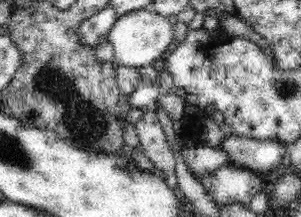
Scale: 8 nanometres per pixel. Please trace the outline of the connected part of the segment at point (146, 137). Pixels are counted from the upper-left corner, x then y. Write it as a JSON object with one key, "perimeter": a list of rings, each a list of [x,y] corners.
{"perimeter":[[[146,110],[135,129],[139,137],[140,147],[150,159],[156,170],[167,176],[167,186],[176,189],[177,181],[174,172],[175,157],[166,141],[164,129],[154,110]]]}

